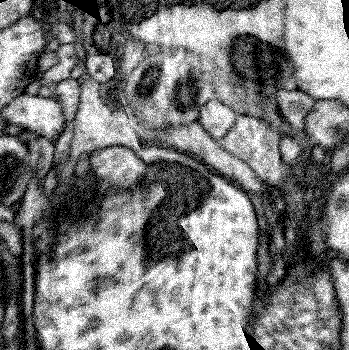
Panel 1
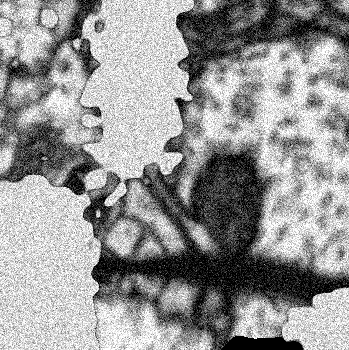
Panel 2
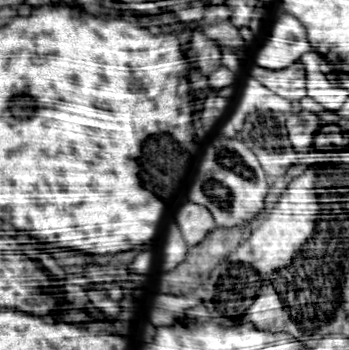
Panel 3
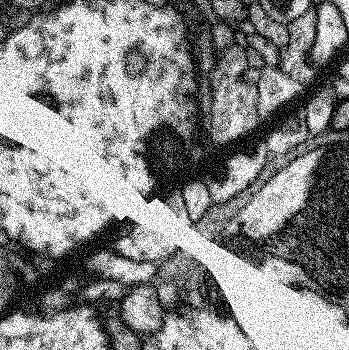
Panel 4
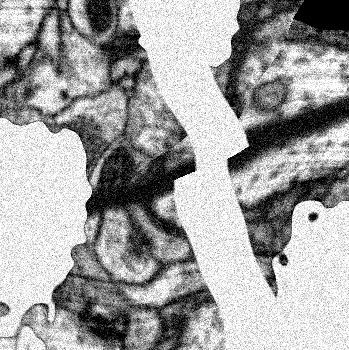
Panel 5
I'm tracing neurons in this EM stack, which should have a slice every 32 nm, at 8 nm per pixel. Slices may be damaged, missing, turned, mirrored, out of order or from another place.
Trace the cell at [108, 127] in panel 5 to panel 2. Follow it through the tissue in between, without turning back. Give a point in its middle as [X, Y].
[70, 104]

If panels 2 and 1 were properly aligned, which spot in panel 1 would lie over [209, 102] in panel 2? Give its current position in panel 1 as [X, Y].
[87, 257]

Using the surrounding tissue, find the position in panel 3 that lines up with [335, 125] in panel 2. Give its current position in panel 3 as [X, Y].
[52, 103]

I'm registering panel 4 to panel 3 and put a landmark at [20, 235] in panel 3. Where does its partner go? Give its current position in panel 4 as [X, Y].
[11, 243]

